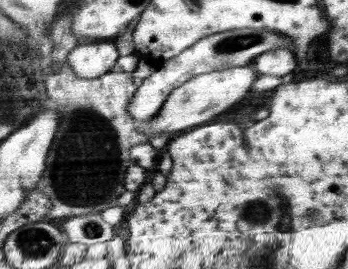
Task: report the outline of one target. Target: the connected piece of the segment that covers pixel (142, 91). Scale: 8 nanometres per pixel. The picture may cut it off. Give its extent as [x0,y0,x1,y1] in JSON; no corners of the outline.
[127,28,296,124]

